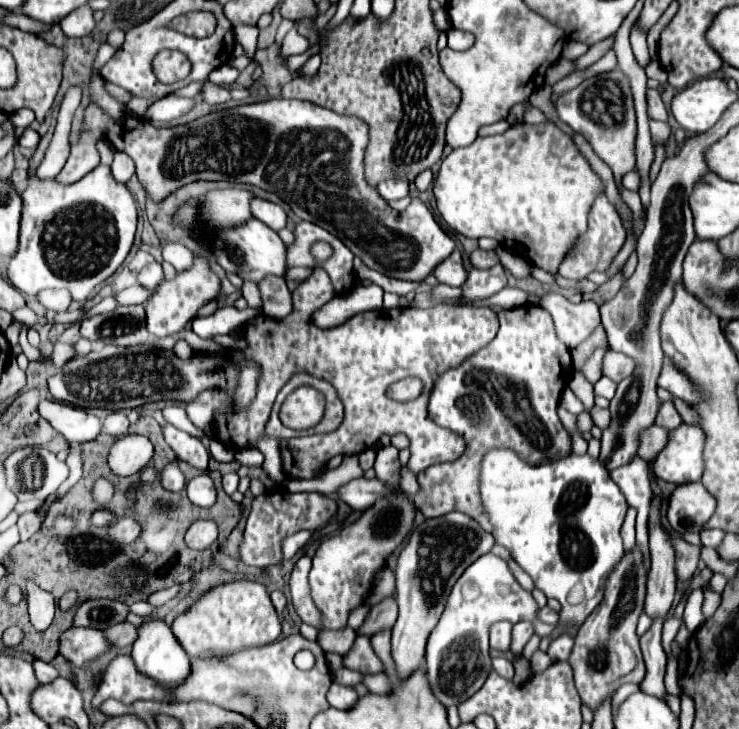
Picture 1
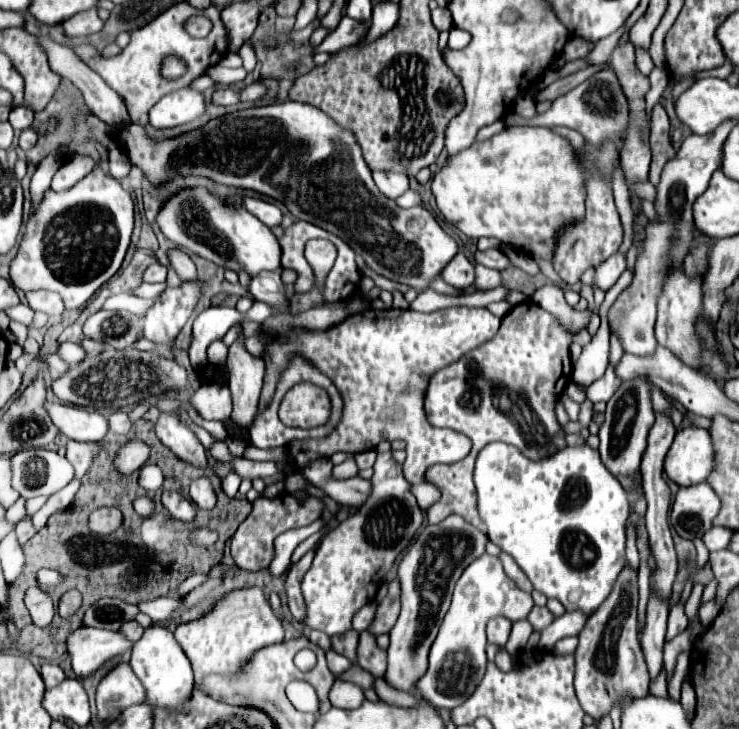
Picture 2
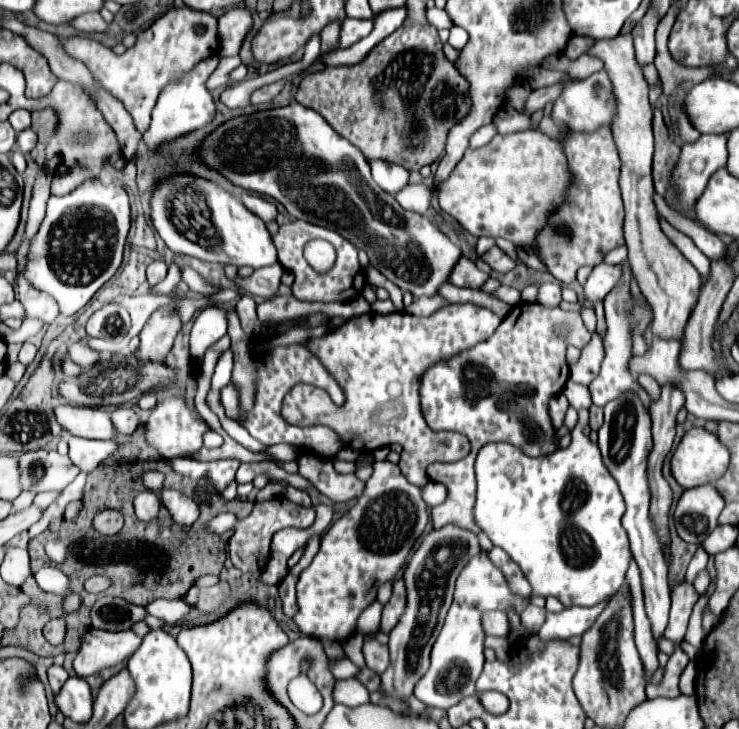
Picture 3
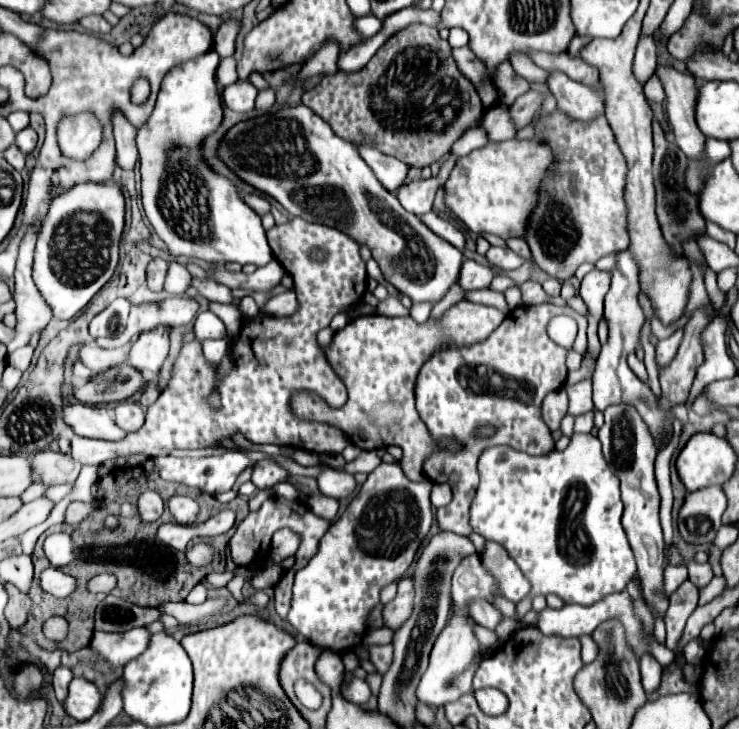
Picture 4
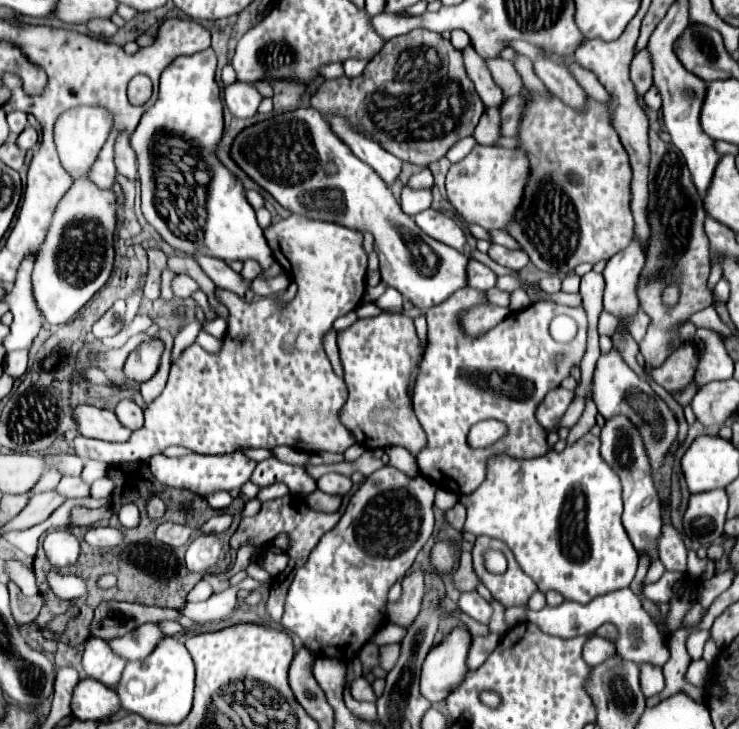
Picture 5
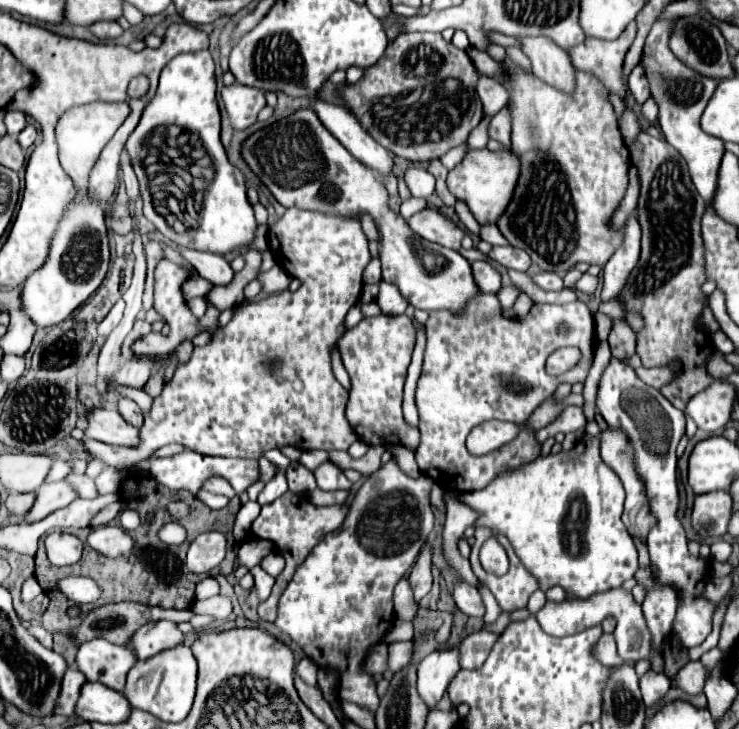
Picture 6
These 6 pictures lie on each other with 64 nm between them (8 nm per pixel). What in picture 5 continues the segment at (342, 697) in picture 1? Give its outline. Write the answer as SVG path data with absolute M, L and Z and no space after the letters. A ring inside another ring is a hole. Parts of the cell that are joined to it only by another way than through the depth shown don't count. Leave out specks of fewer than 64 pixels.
M356 678L350 686L350 694L354 696L354 700L366 700L366 702L374 702L376 696L372 692L372 686L366 678Z

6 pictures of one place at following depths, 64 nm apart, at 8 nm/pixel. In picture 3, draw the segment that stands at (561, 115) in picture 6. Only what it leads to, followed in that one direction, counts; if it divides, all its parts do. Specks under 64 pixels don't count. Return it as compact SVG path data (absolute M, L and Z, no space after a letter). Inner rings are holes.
M608 126L590 134L568 130L560 140L574 182L568 190L568 202L550 216L548 224L536 238L536 248L550 274L562 284L572 284L578 268L600 264L610 250L624 244L624 208L618 186L620 158Z

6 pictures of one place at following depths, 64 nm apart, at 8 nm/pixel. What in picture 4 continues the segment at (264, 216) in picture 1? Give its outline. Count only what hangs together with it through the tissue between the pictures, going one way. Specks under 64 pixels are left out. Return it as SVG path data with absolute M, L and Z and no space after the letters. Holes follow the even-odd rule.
M244 194L244 202L246 202L256 214L260 214L260 216L264 216L264 214L270 212L270 202L268 202L264 196L260 196L260 194Z

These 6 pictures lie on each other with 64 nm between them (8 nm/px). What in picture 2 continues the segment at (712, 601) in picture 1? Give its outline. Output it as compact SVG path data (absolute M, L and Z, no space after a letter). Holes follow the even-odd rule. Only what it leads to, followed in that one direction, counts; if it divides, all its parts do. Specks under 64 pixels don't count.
M714 600L704 602L704 604L700 606L700 622L702 622L702 626L706 628L706 626L716 618L718 612L720 612L720 610L718 610L718 604L716 604Z

